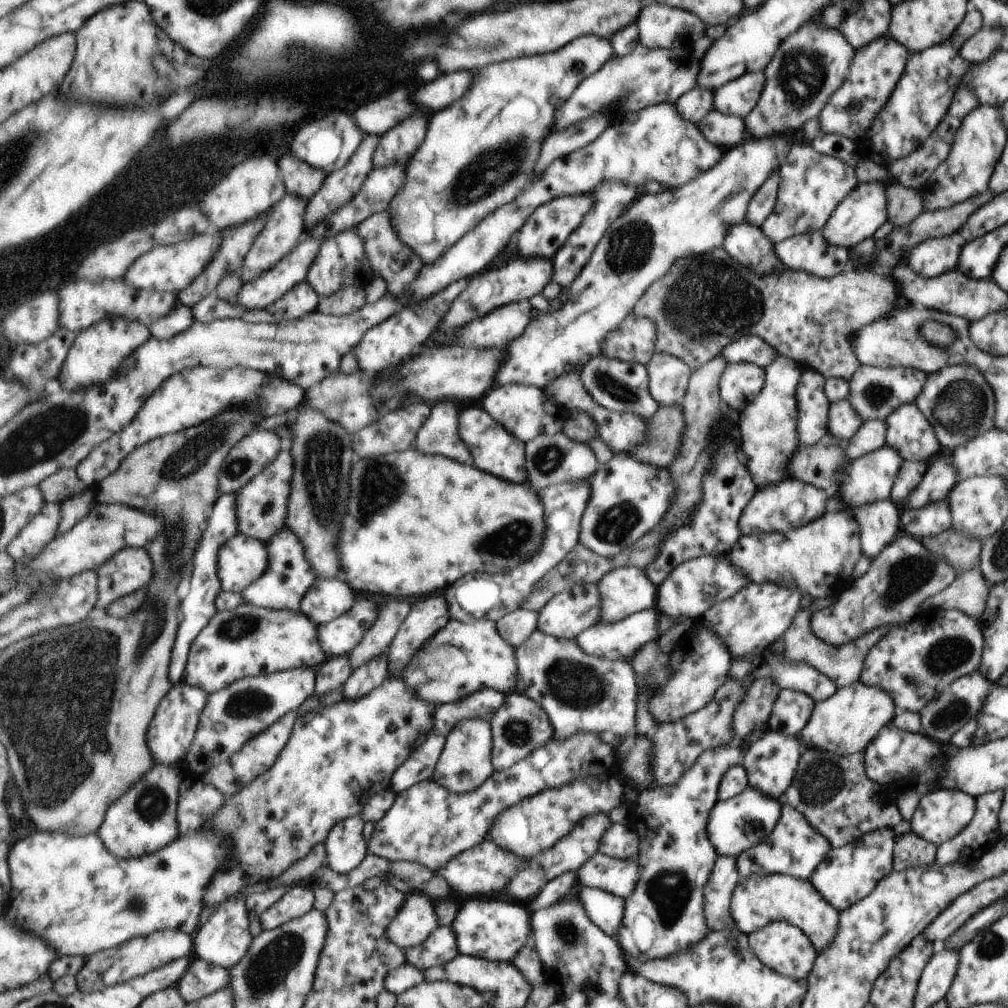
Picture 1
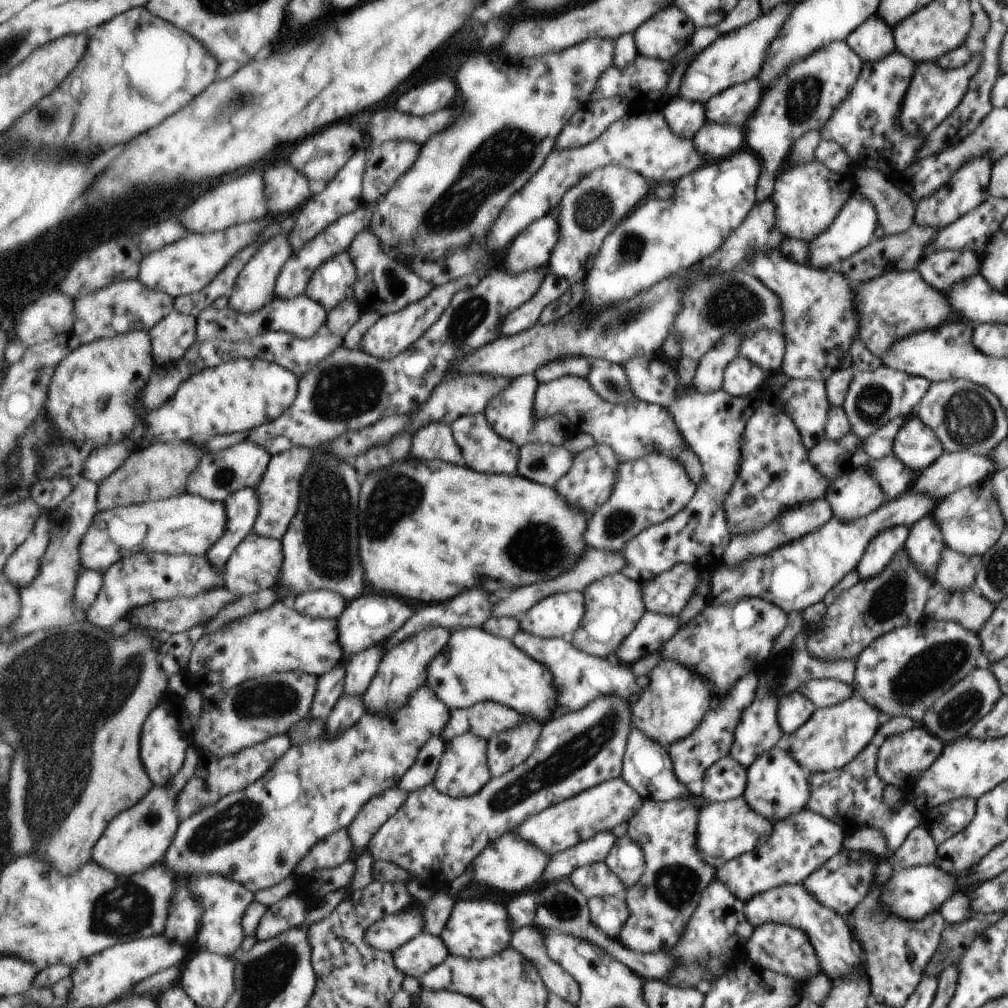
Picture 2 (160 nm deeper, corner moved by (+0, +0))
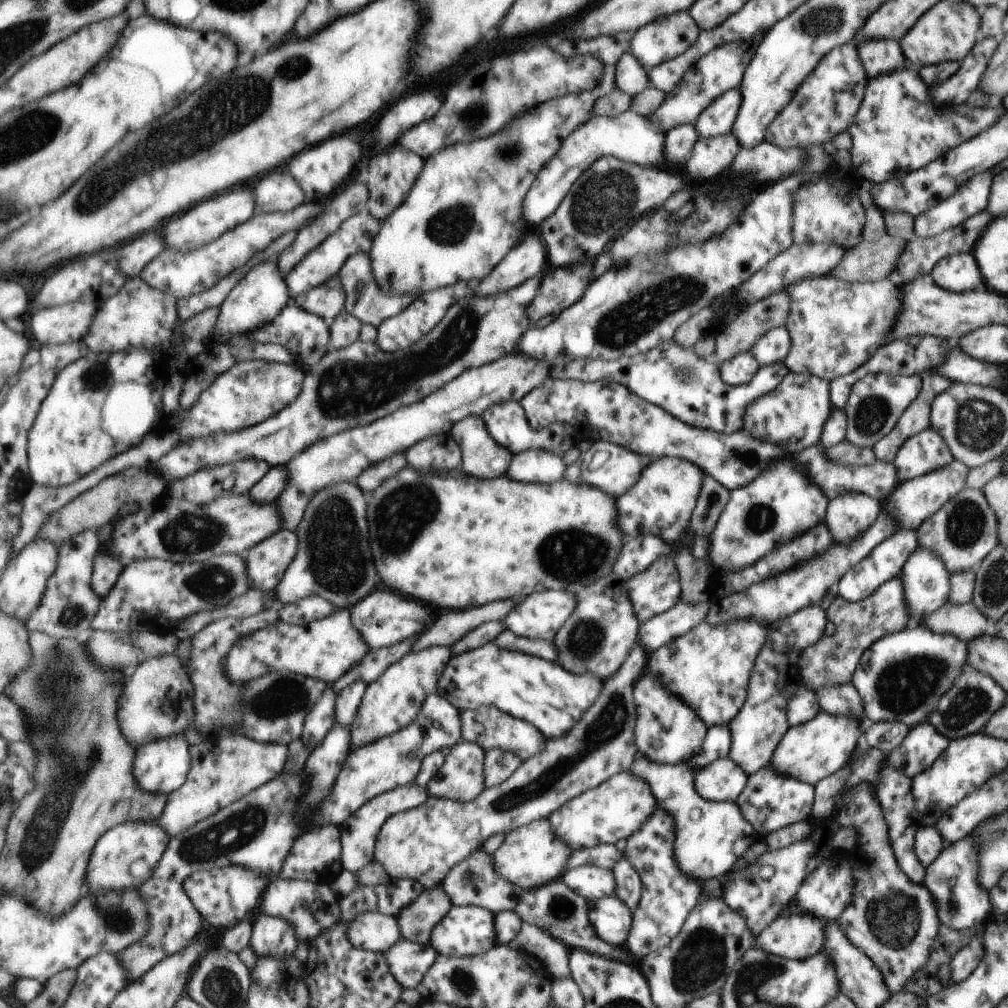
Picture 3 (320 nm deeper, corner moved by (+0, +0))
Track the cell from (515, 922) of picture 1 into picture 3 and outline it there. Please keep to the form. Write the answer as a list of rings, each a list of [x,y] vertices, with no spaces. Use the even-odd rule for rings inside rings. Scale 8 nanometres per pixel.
[[[453,905],[447,916],[434,926],[430,944],[440,955],[468,957],[489,952],[497,945],[496,938],[494,912],[475,905]]]

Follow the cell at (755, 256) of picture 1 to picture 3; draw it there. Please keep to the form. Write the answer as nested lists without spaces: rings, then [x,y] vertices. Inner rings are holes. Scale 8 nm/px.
[[[823,275],[800,280],[785,291],[790,296],[790,312],[784,327],[791,335],[791,346],[783,363],[791,372],[827,380],[855,371],[877,348],[889,343],[890,329],[902,308],[902,292],[887,277],[851,284]]]

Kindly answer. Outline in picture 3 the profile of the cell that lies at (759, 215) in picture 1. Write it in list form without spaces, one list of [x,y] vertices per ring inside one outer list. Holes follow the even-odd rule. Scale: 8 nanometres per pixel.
[[[852,44],[837,47],[817,63],[813,72],[793,94],[793,100],[772,120],[763,142],[782,149],[800,148],[804,151],[829,142],[833,136],[841,134],[853,124],[864,100],[868,81],[859,54]]]

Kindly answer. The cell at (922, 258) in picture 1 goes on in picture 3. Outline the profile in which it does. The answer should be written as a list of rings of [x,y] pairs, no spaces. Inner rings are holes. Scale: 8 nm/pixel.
[[[971,252],[941,259],[933,265],[929,275],[942,289],[952,293],[977,291],[983,285],[983,277]]]

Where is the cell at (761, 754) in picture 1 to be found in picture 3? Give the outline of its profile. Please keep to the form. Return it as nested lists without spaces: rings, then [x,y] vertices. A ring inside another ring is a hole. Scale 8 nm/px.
[[[769,766],[748,775],[748,782],[739,798],[734,803],[740,807],[740,812],[755,831],[764,838],[770,832],[775,832],[793,822],[810,822],[812,804],[815,802],[815,788],[802,781],[782,777]]]

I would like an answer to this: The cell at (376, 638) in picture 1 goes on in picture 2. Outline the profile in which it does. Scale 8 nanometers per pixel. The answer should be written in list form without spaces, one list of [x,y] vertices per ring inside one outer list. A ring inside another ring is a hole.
[[[387,642],[370,648],[368,651],[360,652],[345,660],[346,666],[346,689],[345,694],[349,696],[363,697],[376,678],[378,668],[383,656],[384,646]]]

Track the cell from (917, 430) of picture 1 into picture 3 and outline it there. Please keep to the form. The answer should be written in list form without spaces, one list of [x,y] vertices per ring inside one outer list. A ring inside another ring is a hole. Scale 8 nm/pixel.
[[[927,428],[901,446],[892,465],[900,482],[947,467],[952,460],[941,435],[936,429]]]

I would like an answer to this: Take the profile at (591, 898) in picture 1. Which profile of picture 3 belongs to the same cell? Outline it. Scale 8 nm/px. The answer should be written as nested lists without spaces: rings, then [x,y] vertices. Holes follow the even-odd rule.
[[[613,895],[591,902],[590,919],[603,942],[623,948],[632,924],[631,910],[624,901]]]

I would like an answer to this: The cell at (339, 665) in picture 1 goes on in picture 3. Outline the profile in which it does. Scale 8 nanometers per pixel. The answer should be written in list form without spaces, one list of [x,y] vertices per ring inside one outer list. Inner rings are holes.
[[[328,686],[320,702],[307,715],[301,738],[311,752],[325,740],[336,723],[337,697],[334,686]]]

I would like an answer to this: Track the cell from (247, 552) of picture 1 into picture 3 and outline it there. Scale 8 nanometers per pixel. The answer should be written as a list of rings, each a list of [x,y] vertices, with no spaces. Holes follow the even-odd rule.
[[[285,528],[252,548],[245,557],[252,590],[274,591],[284,578],[289,565],[296,559],[299,550],[300,538],[297,531]]]

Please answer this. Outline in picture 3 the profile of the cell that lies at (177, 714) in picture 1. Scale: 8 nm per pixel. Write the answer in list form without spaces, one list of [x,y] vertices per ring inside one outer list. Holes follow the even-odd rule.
[[[170,737],[144,744],[137,750],[136,760],[133,763],[133,772],[138,785],[147,792],[158,795],[171,795],[187,782],[189,771],[192,767],[192,753],[190,744],[184,737]]]

